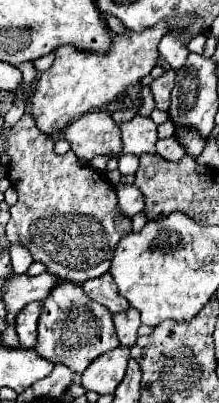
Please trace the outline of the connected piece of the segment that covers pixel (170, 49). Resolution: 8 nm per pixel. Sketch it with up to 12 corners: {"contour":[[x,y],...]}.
{"contour":[[168,34],[160,40],[160,56],[172,70],[186,62],[186,46],[180,36]]}

